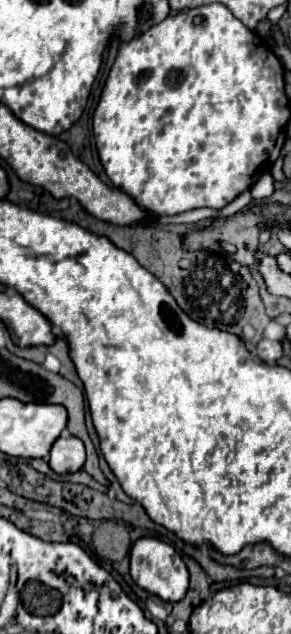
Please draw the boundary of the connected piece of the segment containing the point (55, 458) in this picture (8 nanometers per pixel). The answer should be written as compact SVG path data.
M64 434L54 442L48 464L56 474L66 474L66 472L78 472L84 466L84 460L86 460L86 450L82 440Z

